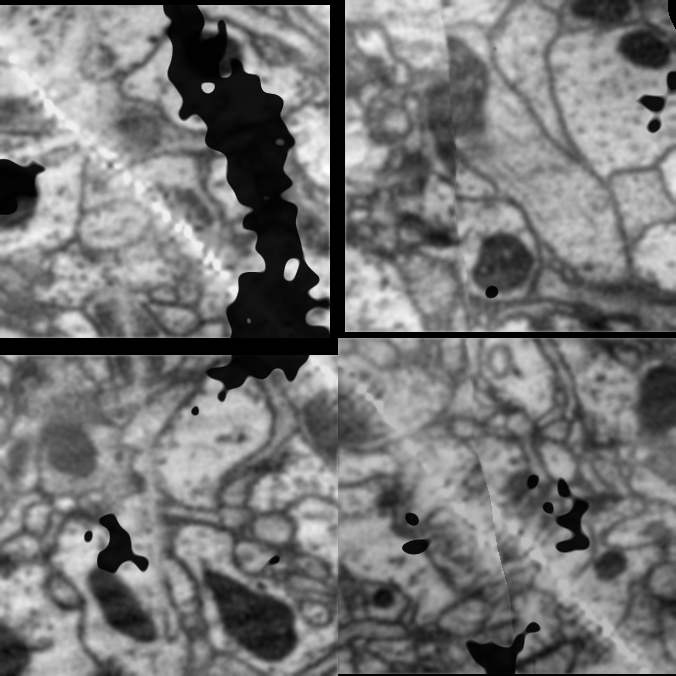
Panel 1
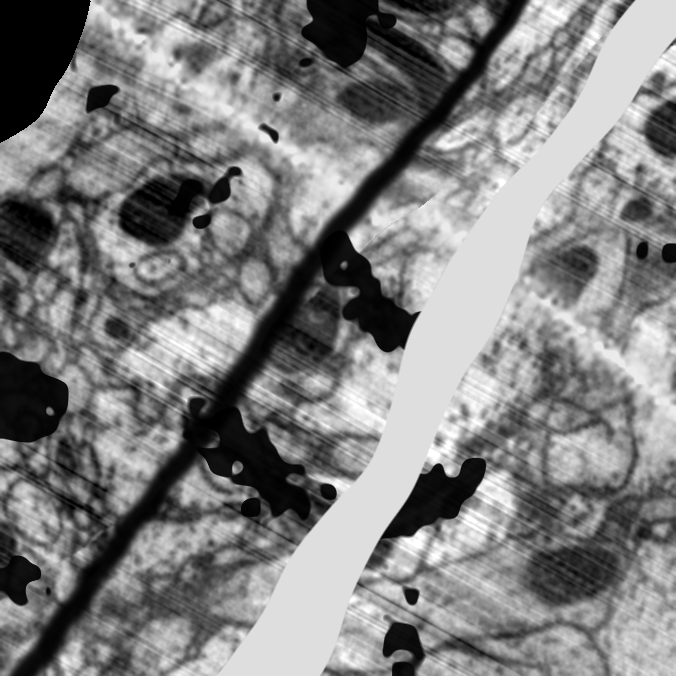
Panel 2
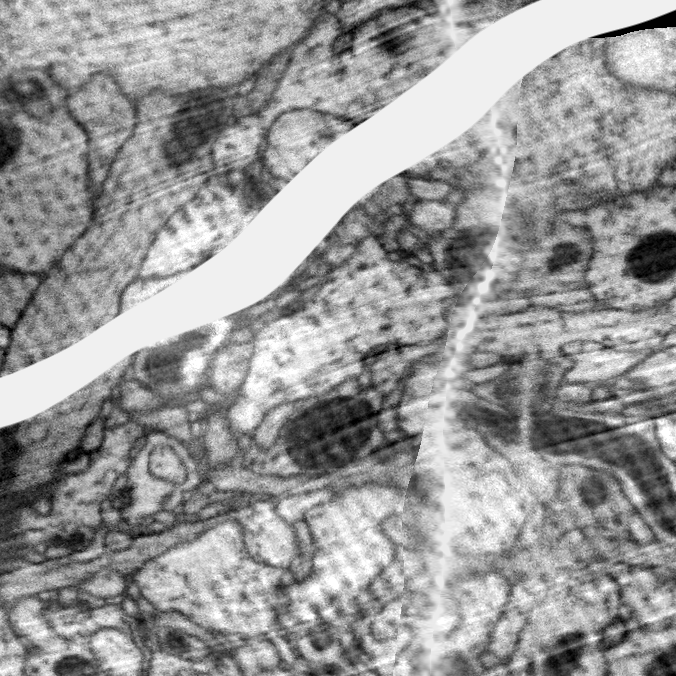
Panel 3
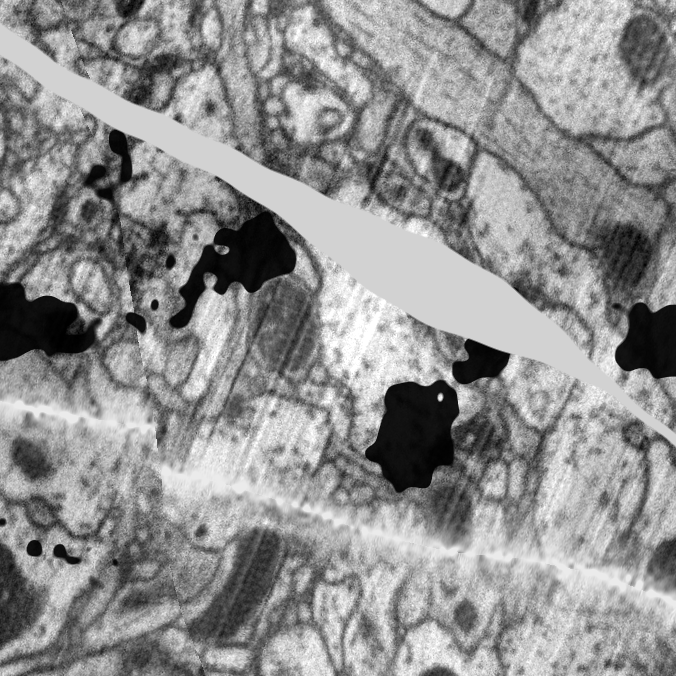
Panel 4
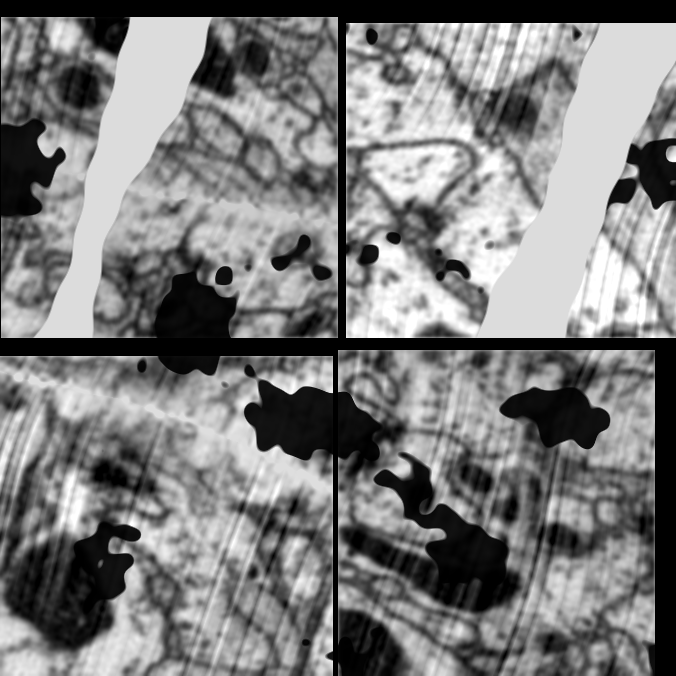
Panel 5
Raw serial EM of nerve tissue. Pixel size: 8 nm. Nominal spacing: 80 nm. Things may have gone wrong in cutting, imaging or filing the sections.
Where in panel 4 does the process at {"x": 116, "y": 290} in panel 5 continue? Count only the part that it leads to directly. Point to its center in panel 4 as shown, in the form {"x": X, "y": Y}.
{"x": 91, "y": 285}

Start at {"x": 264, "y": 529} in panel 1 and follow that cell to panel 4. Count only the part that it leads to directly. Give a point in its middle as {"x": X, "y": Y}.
{"x": 181, "y": 358}

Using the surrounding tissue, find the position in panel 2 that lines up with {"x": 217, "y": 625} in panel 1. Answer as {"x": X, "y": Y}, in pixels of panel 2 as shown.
{"x": 169, "y": 163}

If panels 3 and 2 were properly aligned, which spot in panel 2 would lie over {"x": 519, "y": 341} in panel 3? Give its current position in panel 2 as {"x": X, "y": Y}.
{"x": 496, "y": 182}

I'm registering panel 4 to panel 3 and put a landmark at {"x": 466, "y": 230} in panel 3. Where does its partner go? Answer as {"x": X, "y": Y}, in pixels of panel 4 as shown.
{"x": 472, "y": 498}

